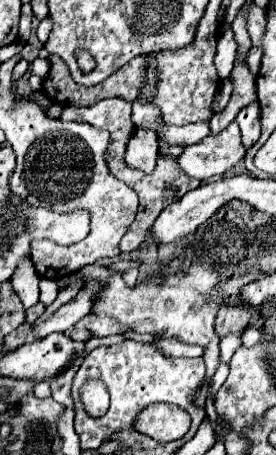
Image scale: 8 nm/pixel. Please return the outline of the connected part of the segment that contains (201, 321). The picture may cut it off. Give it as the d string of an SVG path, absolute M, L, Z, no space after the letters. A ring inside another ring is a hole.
M194 263L182 271L182 275L170 283L166 275L158 275L148 279L146 283L130 289L118 271L107 269L98 264L86 265L79 271L85 277L85 284L94 279L105 282L102 293L98 293L92 313L94 321L88 323L88 331L92 337L106 337L114 333L124 333L128 327L136 329L138 333L152 333L158 337L176 337L186 343L194 343L206 349L206 375L202 389L198 391L196 401L204 407L204 395L207 393L209 381L218 367L220 349L218 349L218 335L214 331L214 319L222 305L222 293L216 291L220 283L220 271L210 263ZM170 301L170 305L166 305Z

